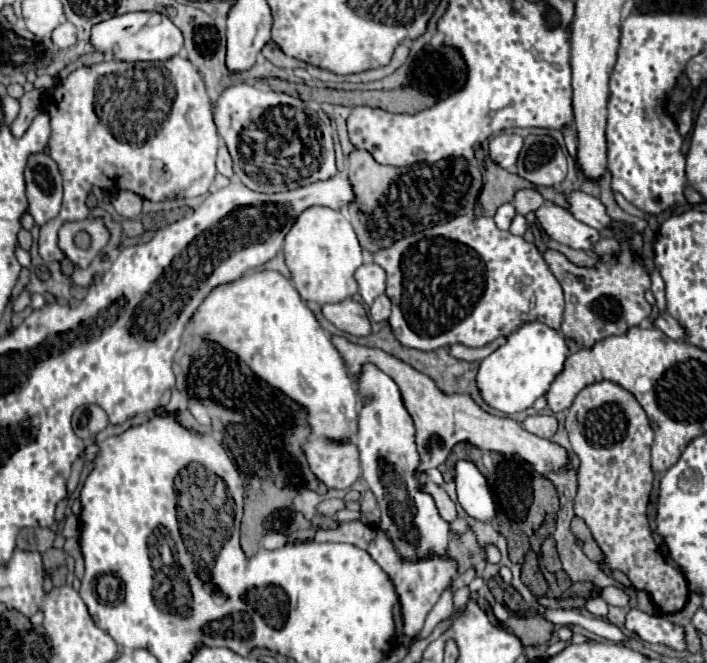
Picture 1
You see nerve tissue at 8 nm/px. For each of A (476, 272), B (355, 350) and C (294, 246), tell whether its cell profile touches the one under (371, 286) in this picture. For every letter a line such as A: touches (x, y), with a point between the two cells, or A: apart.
A: touches (385, 275)
B: apart
C: touches (354, 276)

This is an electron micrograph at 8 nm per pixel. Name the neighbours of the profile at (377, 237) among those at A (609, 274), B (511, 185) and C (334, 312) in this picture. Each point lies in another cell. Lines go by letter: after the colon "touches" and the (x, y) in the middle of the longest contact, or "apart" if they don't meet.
A: apart
B: touches (478, 194)
C: apart

